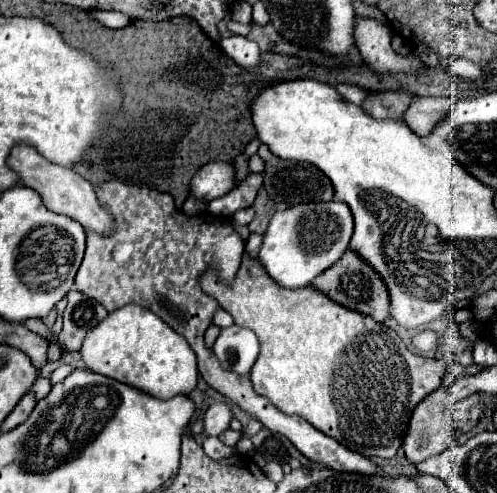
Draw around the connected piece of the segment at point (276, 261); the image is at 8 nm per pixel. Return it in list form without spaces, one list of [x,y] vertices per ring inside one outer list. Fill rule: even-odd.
[[[338,201],[292,205],[290,209],[278,211],[270,219],[262,239],[258,261],[272,281],[286,289],[300,289],[342,257],[342,253],[348,249],[350,237],[352,213],[348,205]]]

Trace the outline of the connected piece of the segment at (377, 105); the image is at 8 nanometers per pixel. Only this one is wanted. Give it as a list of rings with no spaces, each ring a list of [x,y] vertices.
[[[372,93],[372,97],[364,101],[364,109],[368,109],[378,119],[402,119],[402,113],[406,111],[410,101],[412,97],[406,93]]]

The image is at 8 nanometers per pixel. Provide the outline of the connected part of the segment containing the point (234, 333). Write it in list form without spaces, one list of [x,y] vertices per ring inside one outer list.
[[[232,325],[222,329],[222,333],[218,335],[214,353],[222,369],[238,375],[250,375],[250,369],[260,355],[260,341],[250,329]]]

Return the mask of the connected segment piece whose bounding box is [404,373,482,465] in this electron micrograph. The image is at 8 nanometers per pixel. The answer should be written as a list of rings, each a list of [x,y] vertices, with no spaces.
[[[480,373],[478,375],[462,375],[458,377],[450,387],[440,387],[434,393],[428,395],[428,399],[424,399],[412,413],[410,419],[410,427],[408,433],[404,437],[404,451],[406,451],[406,459],[412,465],[418,465],[420,461],[426,461],[428,457],[440,455],[442,451],[446,451],[450,445],[456,443],[456,431],[452,429],[452,409],[450,405],[462,397],[468,397],[476,391],[480,391]]]

